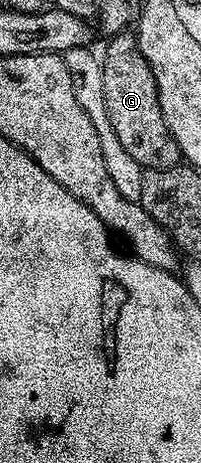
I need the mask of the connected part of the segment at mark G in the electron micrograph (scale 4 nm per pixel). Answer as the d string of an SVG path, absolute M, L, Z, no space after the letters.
M136 34L114 35L106 43L109 44L101 59L104 100L111 127L120 144L144 169L162 171L178 166L182 162L181 150L163 121L157 82L151 65L139 49Z

